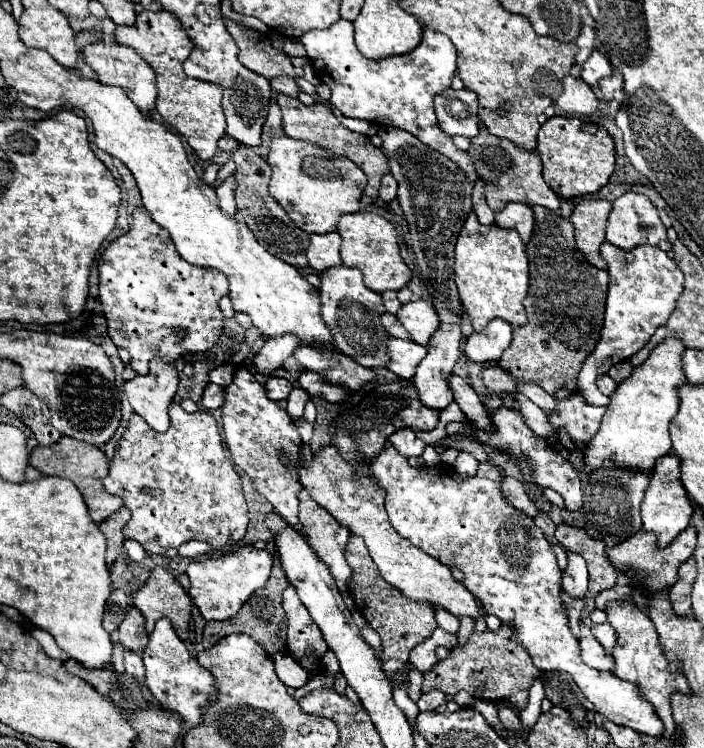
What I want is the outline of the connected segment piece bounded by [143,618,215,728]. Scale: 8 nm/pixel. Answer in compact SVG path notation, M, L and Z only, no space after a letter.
M161 618L155 624L155 630L149 636L149 644L143 650L143 662L147 670L145 684L151 690L151 694L157 698L157 702L167 710L177 712L189 728L201 724L201 708L215 698L213 676L203 666L197 664L197 660L191 656L187 646L179 640L167 618Z

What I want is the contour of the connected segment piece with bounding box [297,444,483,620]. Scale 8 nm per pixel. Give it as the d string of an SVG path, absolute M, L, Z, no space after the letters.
M327 444L319 454L313 456L309 466L305 466L301 460L297 472L299 472L299 482L311 494L311 498L319 506L323 506L335 520L347 526L351 534L363 538L381 576L391 586L399 588L407 598L415 602L425 602L435 608L445 608L457 618L469 616L473 620L479 620L483 616L481 606L477 604L475 596L461 582L453 578L453 572L449 570L449 566L441 564L439 560L431 558L427 552L423 552L415 544L401 538L395 532L395 528L387 522L387 512L383 506L383 490L375 486L365 466L361 468L359 474L355 474L353 468L337 452L337 448L333 444Z

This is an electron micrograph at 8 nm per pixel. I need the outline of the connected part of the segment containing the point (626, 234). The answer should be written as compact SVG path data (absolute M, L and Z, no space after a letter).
M625 192L613 202L607 220L607 242L619 250L631 250L639 244L657 246L667 230L651 200L637 192Z

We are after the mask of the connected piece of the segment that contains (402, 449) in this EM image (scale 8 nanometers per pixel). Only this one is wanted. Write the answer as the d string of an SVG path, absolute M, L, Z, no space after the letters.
M411 428L397 430L395 434L391 434L389 442L391 442L393 448L395 448L399 454L403 454L405 458L421 456L421 454L423 454L423 448L425 448L425 442L419 440Z

